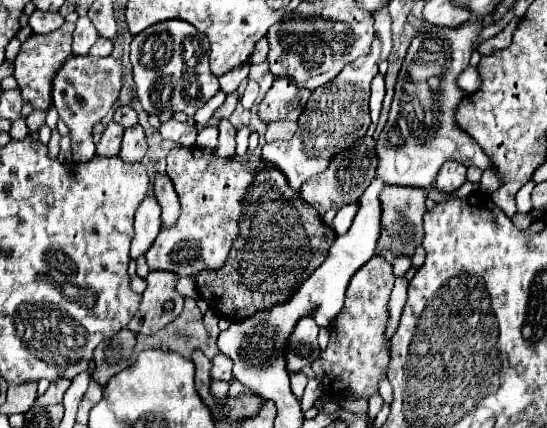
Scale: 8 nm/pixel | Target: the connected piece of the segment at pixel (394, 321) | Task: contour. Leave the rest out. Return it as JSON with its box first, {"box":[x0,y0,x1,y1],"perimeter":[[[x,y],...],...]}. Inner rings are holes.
{"box":[387,277,407,339],"perimeter":[[[397,277],[395,285],[393,285],[393,293],[389,299],[389,325],[387,325],[387,339],[393,337],[395,327],[399,325],[399,315],[403,311],[403,303],[405,303],[405,295],[407,295],[407,279],[405,277]]]}

